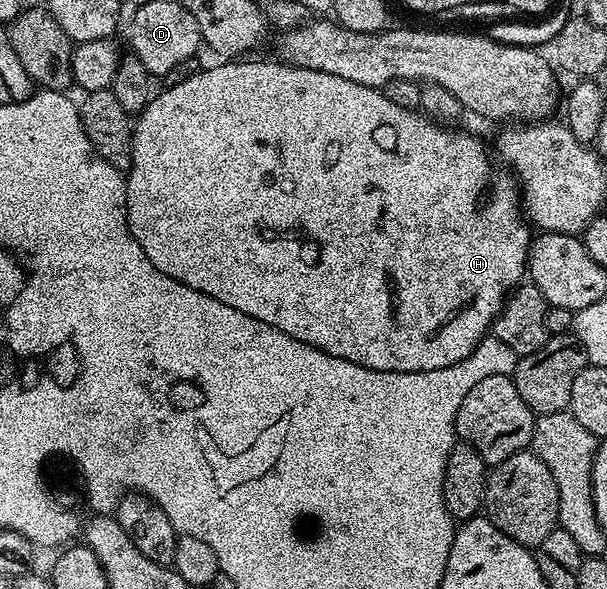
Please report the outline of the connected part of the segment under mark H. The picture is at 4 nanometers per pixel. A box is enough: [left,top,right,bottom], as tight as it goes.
[126,59,532,373]

